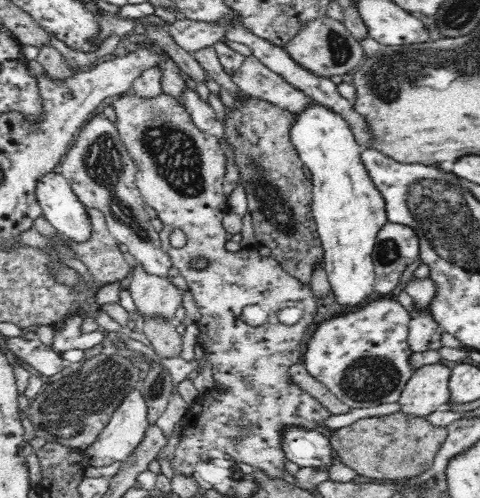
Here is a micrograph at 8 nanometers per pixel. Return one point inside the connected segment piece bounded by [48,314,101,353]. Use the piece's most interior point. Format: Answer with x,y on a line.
70,337

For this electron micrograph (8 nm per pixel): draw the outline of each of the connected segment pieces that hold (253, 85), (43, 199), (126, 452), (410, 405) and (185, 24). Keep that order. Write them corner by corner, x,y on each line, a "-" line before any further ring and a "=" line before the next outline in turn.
255,55
246,57
242,66
228,75
247,95
274,103
293,113
300,112
310,101
314,101
258,62
=
56,171
42,173
35,184
36,199
52,227
76,242
90,238
86,207
74,195
68,179
=
134,388
120,403
120,406
114,410
108,424
101,430
96,440
84,450
85,459
94,468
110,466
116,462
118,474
120,467
126,464
126,460
132,456
134,450
138,448
138,444
142,442
148,426
150,426
150,421
148,421
147,404
140,391
=
442,363
418,367
408,379
398,400
401,411
424,417
434,410
446,408
450,399
451,369
=
177,19
174,24
166,27
170,38
178,48
194,53
202,48
208,48
220,40
225,34
227,25
209,25
206,22

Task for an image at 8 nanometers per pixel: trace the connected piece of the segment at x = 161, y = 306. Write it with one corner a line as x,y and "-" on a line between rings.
138,263
134,264
131,275
129,292
139,313
172,320
184,300
185,290
176,287
171,278
146,273

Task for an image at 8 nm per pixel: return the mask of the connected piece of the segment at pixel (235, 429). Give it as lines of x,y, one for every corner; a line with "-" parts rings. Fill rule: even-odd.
162,92
153,97
125,93
114,99
113,107
117,114
115,125
118,134
137,168
136,188
146,204
156,211
156,217
162,223
162,230
158,232
161,251
168,255
172,267
177,268
180,275
184,277
188,285
187,290
192,293
198,307
200,318
195,322
198,327
198,344
213,365
211,370
215,384
222,384
228,388
224,391
215,387
212,392
208,392
206,396
214,398
213,402
194,401
190,405
180,421
183,428
179,444
170,456
173,471
190,476
194,464
198,460
204,460
204,450
222,450
222,454
234,454
240,466
243,462
248,462
250,466
266,472
271,478
281,479
282,472
285,470
281,430
285,429
285,426
300,425
318,429
328,438
333,432
329,428
316,426
316,422
324,420
330,416
330,413
310,395
300,391
287,373
289,366
300,362
298,346
300,342
304,342
308,326
314,324
312,319
316,312
316,298
313,297
310,285
287,274
274,258
262,257
256,249
243,248
233,254
224,247
227,233
223,219
229,214
227,198
223,190
227,158
219,136
198,128
181,102
168,93
-
174,230
182,230
184,233
186,237
184,247
175,248
170,245
169,237
-
199,260
204,260
205,268
194,266
193,262
-
260,302
272,304
263,326
252,327
242,322
240,320
242,309
248,304
260,304
-
284,302
304,302
303,313
296,324
288,326
278,319
280,308
288,306

